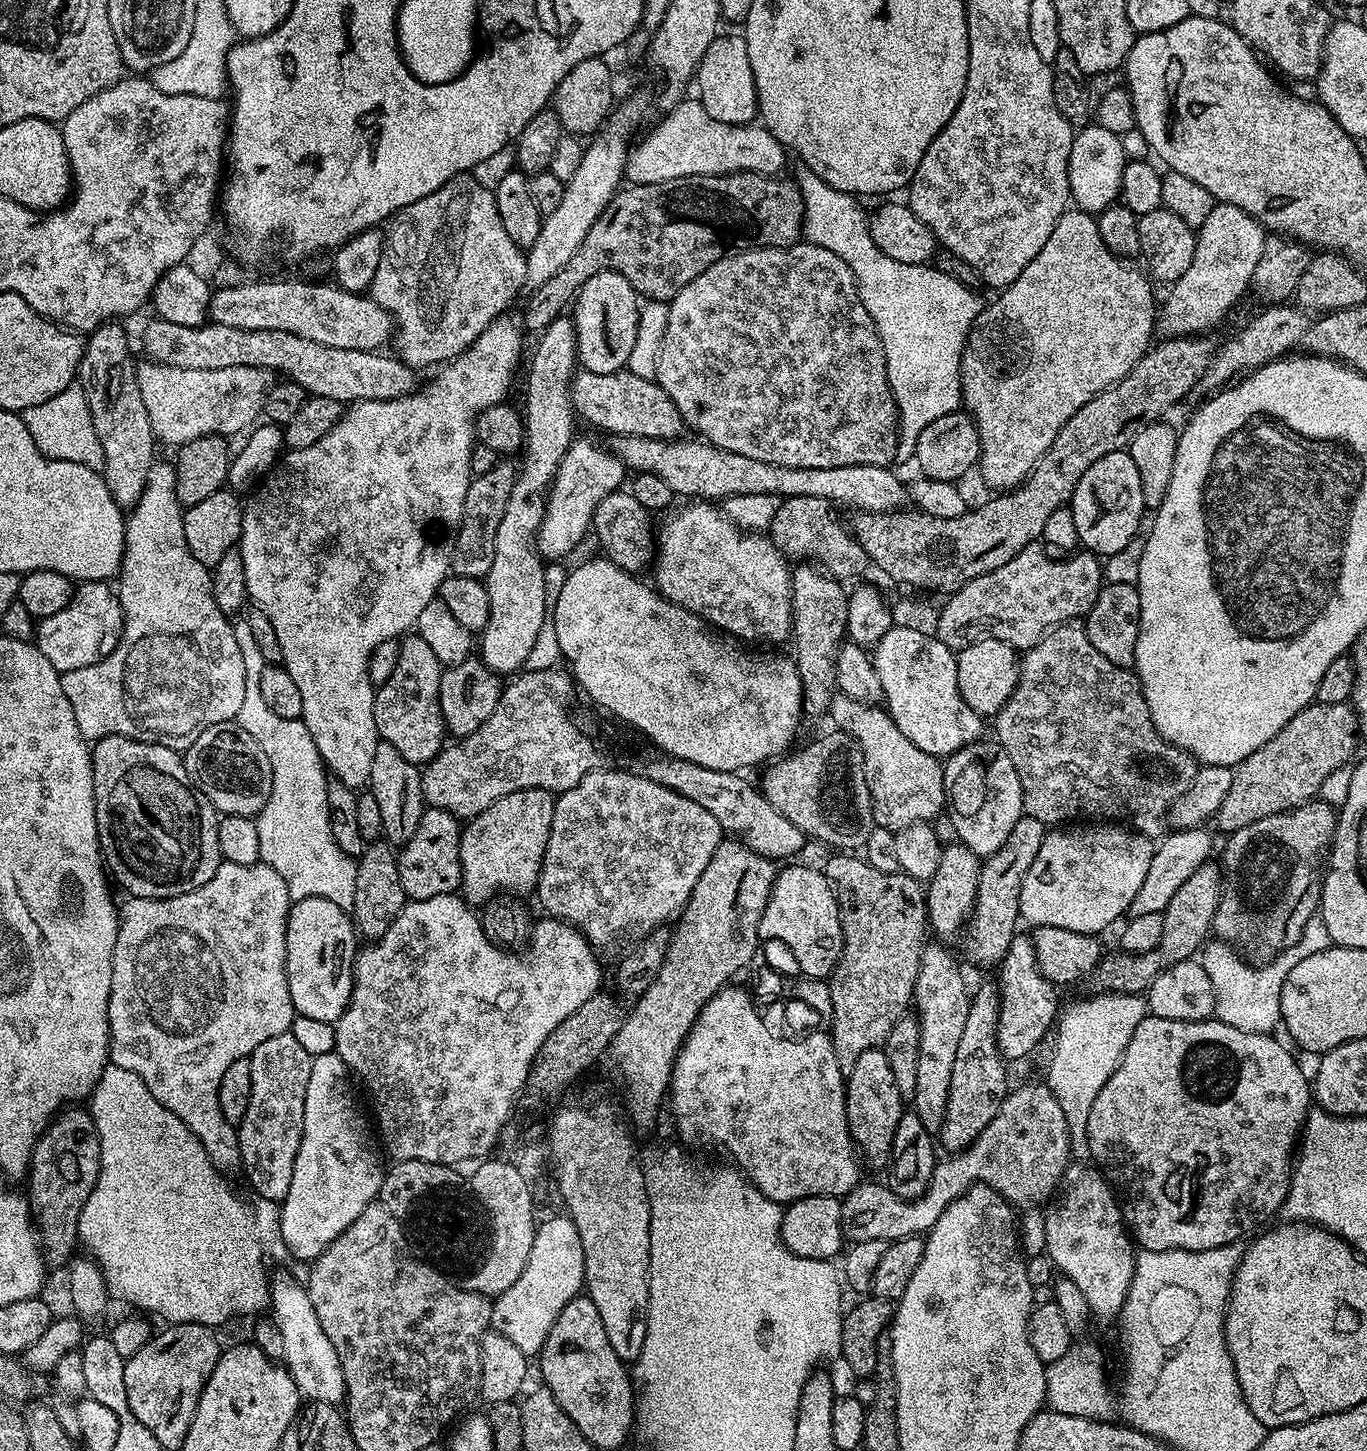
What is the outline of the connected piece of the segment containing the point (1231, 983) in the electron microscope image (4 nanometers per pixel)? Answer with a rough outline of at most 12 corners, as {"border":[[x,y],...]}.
{"border":[[1319,915],[1302,938],[1257,966],[1231,944],[1205,943],[1215,1019],[1271,1033],[1286,974],[1333,947]]}

